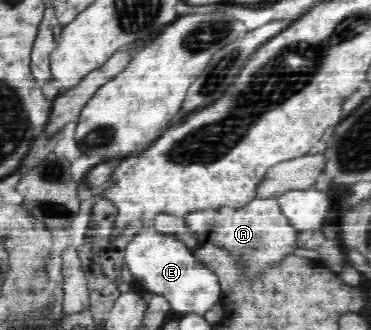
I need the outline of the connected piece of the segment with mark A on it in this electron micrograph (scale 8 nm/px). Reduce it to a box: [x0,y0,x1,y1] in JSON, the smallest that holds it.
[185,197,319,281]

